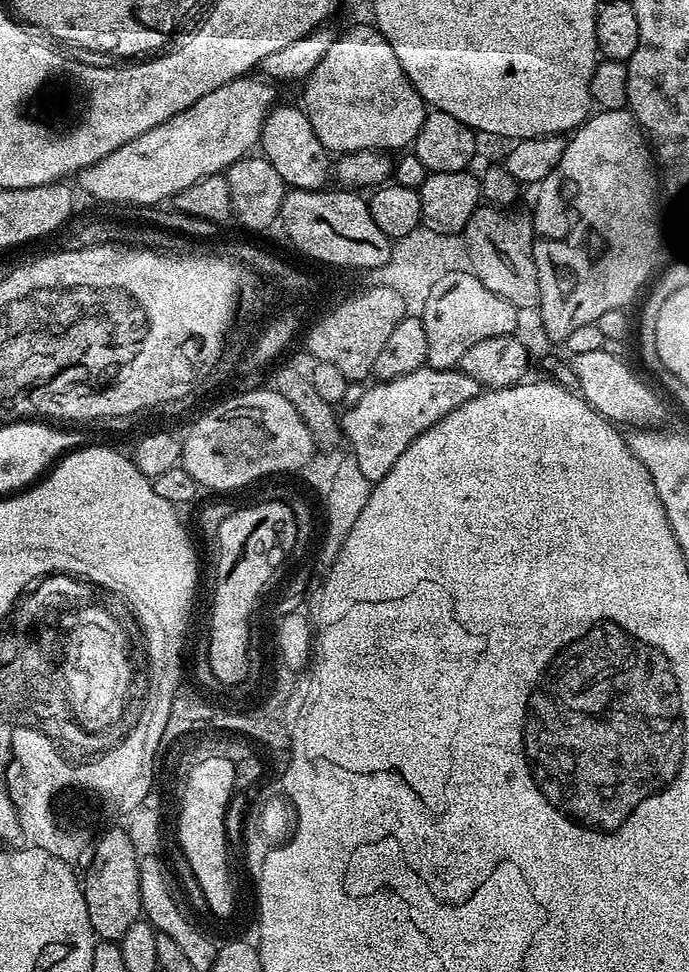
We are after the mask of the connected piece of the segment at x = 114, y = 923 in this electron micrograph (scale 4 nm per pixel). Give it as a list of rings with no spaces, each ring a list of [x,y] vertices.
[[[121,826],[108,828],[104,833],[99,833],[97,849],[92,855],[89,869],[83,872],[82,887],[86,898],[86,914],[90,914],[90,926],[94,930],[97,938],[102,940],[114,940],[119,942],[122,934],[134,926],[136,920],[141,919],[140,910],[140,887],[138,878],[140,877],[140,862],[142,856],[136,852],[134,845],[130,842],[130,837]]]

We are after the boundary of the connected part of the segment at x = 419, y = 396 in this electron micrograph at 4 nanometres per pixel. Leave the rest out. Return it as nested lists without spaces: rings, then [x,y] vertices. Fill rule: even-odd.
[[[427,366],[414,370],[410,374],[402,374],[402,378],[381,380],[373,385],[373,388],[366,389],[341,415],[343,439],[346,444],[348,440],[349,446],[352,447],[349,448],[351,456],[356,459],[362,474],[366,474],[366,478],[372,485],[382,478],[386,478],[386,474],[390,474],[390,466],[394,466],[394,462],[398,462],[398,458],[402,458],[406,446],[410,446],[410,442],[414,442],[414,438],[418,438],[418,434],[430,430],[430,426],[434,426],[442,418],[446,418],[446,414],[450,414],[450,410],[458,410],[458,406],[462,406],[462,402],[470,402],[470,398],[474,398],[482,391],[480,384],[474,382],[474,378],[470,378],[456,368],[430,368]]]

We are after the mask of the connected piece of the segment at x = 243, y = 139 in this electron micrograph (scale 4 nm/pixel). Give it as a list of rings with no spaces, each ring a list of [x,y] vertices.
[[[249,74],[218,86],[218,90],[210,90],[194,106],[186,106],[174,118],[83,168],[78,174],[81,190],[104,204],[160,206],[163,200],[171,201],[178,190],[198,182],[198,178],[227,173],[231,164],[259,145],[264,119],[278,100],[276,88],[273,81]]]

